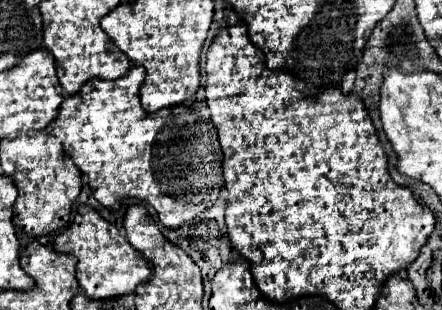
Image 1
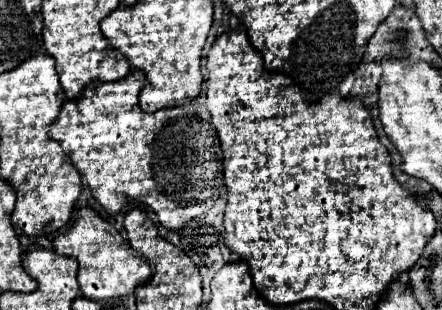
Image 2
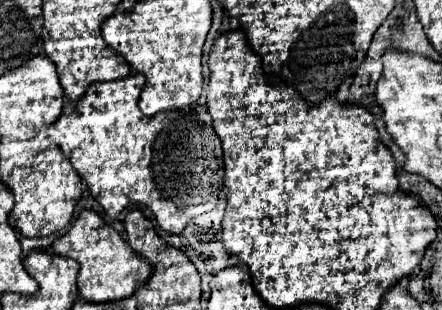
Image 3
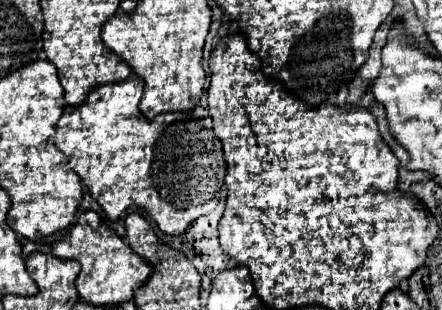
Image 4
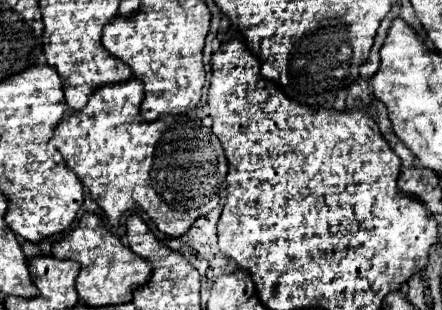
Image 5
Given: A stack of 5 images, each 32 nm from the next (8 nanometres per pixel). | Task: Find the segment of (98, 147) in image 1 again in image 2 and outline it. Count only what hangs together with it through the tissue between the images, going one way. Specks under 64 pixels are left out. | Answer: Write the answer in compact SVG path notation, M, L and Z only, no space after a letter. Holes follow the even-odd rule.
M134 70L122 80L88 84L80 94L80 100L70 100L64 104L58 120L54 122L54 132L64 154L86 178L92 196L110 216L116 216L126 204L138 202L150 206L156 212L162 228L178 232L192 218L208 212L218 202L220 192L224 190L222 148L212 126L210 112L200 102L146 116L138 106L138 92L142 90L144 82L144 74Z

